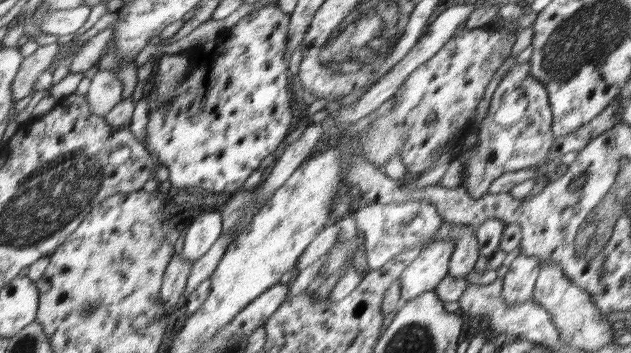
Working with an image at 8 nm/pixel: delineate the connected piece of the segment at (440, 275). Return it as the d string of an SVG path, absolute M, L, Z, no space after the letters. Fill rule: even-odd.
M439 240L420 251L417 259L399 275L402 293L398 309L424 293L435 291L438 283L449 275L450 257L454 253L454 247L456 240Z

